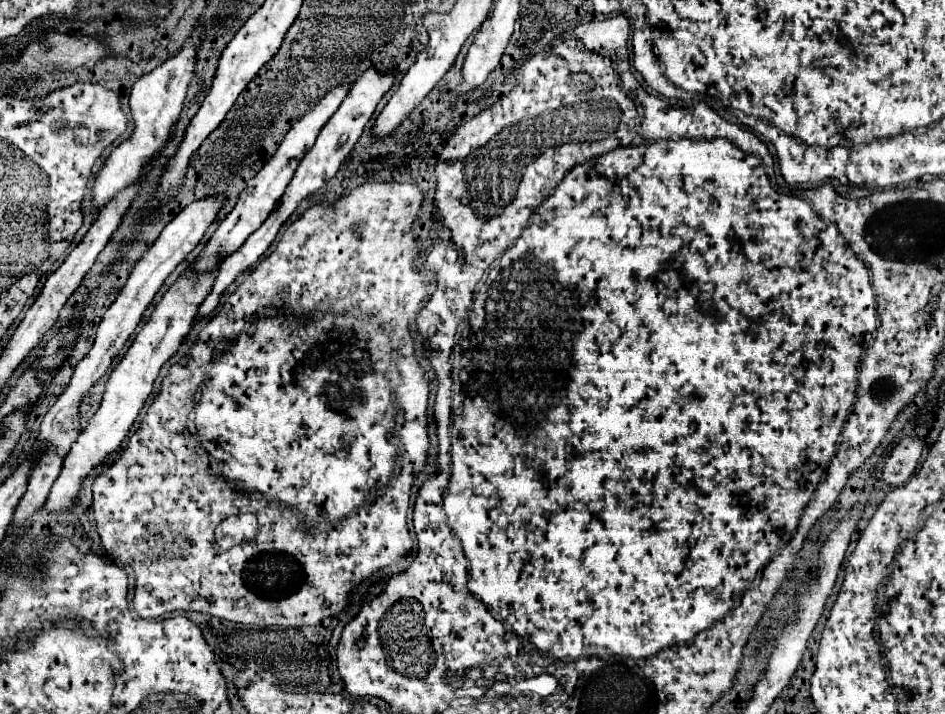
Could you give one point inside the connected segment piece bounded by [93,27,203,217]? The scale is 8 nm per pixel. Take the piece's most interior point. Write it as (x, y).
(157, 98)

